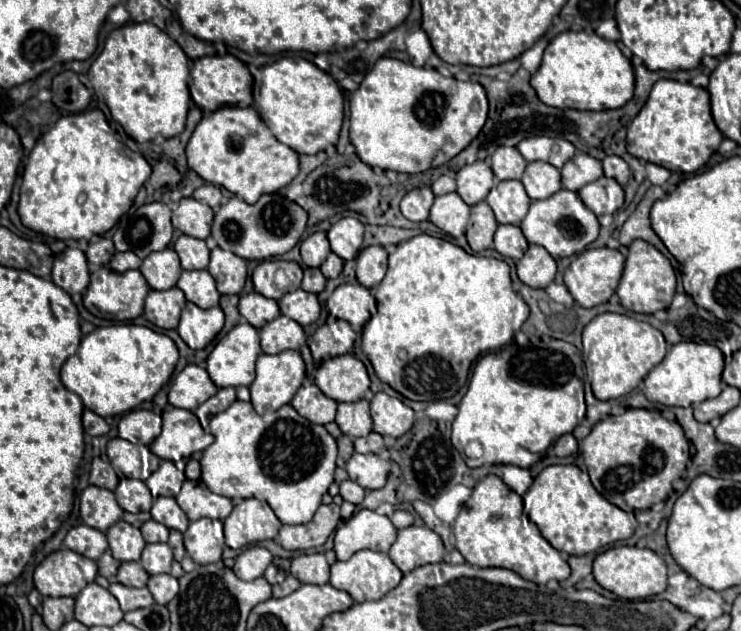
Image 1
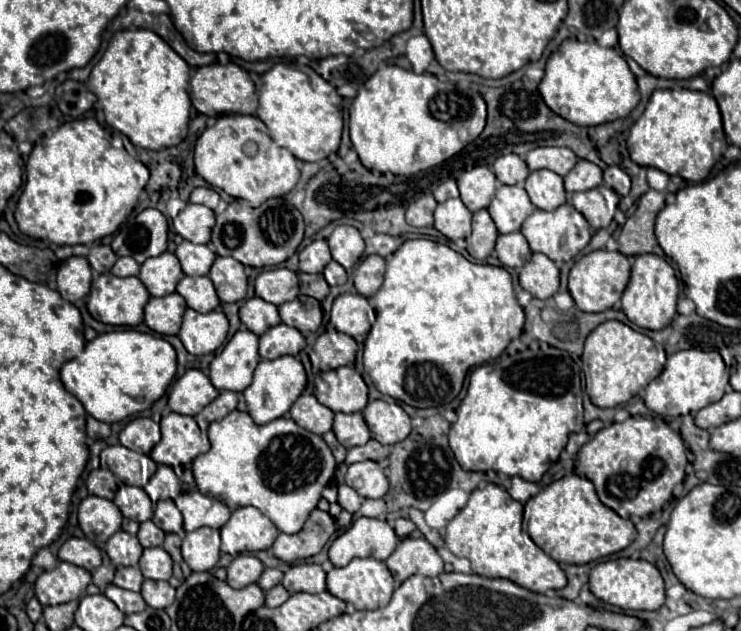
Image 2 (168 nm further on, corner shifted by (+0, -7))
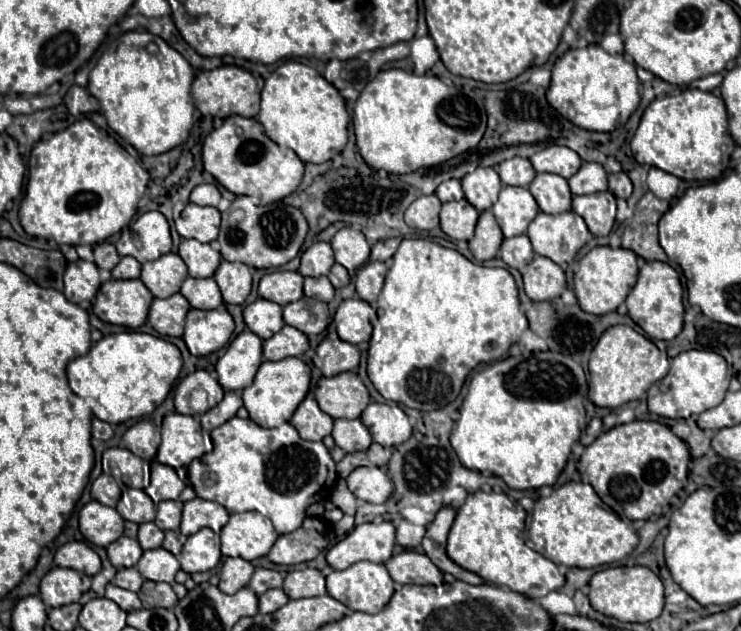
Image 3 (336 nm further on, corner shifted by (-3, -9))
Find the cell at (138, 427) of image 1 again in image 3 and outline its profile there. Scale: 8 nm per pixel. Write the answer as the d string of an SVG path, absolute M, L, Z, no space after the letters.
M140 421L132 425L122 437L122 445L146 461L152 461L156 457L160 442L159 428L152 421Z

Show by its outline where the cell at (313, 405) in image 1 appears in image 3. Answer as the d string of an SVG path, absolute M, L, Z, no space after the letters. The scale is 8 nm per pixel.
M312 393L306 395L306 399L298 405L296 413L292 415L290 423L298 429L300 437L306 441L322 441L326 435L332 433L332 425L334 419L330 415L326 415Z

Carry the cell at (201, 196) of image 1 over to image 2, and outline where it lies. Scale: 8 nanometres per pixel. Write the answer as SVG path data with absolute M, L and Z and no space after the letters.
M197 187L197 189L193 189L189 201L191 201L191 203L207 205L209 209L215 209L217 203L219 203L219 193L217 193L213 187Z

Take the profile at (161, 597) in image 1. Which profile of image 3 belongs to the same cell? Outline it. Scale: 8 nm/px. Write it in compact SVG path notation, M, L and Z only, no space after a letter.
M144 581L138 597L146 609L154 609L154 607L170 609L178 601L176 593L168 583L156 583L156 581Z

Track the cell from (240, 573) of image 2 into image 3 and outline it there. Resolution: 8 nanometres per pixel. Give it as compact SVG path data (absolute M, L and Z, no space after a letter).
M228 557L226 563L222 565L222 571L220 571L220 589L228 595L240 591L242 587L246 587L250 583L250 577L254 575L254 565L242 557Z

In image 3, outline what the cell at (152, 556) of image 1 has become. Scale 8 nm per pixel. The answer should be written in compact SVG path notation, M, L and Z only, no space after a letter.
M160 547L160 549L144 551L136 569L142 573L144 579L174 583L174 575L178 573L180 563L172 553L166 553L166 549Z

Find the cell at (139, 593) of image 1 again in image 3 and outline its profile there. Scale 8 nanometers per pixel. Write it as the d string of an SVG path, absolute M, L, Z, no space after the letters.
M112 583L106 585L106 597L112 599L114 603L118 603L118 607L124 609L124 611L136 611L136 609L142 609L142 603L140 603L140 599L138 599L136 593L126 591L126 589L120 589L120 587L112 585Z

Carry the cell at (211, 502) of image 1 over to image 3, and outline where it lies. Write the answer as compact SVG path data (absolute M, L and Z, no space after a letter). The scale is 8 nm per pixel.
M196 497L184 503L180 531L182 535L192 535L204 527L210 527L214 533L220 533L220 529L228 523L228 517L228 511L220 503Z

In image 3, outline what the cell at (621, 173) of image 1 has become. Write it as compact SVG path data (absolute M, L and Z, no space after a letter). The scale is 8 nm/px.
M612 173L608 175L608 183L610 183L610 191L616 195L616 197L622 197L622 199L628 199L632 195L632 181L626 173Z

